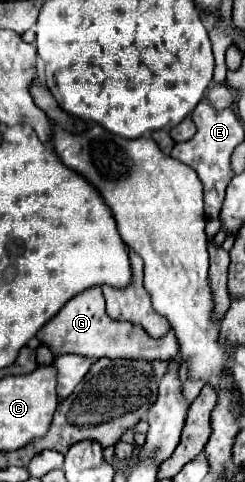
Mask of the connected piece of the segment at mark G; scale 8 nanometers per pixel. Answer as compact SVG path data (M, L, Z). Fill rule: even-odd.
M91 287L89 291L75 295L75 299L71 299L71 303L67 303L67 307L63 307L59 315L55 315L55 319L51 319L39 329L37 339L43 345L47 345L55 357L65 355L65 353L77 353L77 355L93 357L93 359L121 357L121 359L153 361L153 359L175 359L179 351L173 331L161 339L151 339L141 327L137 327L135 331L133 323L113 321L105 313L105 299L99 287Z

